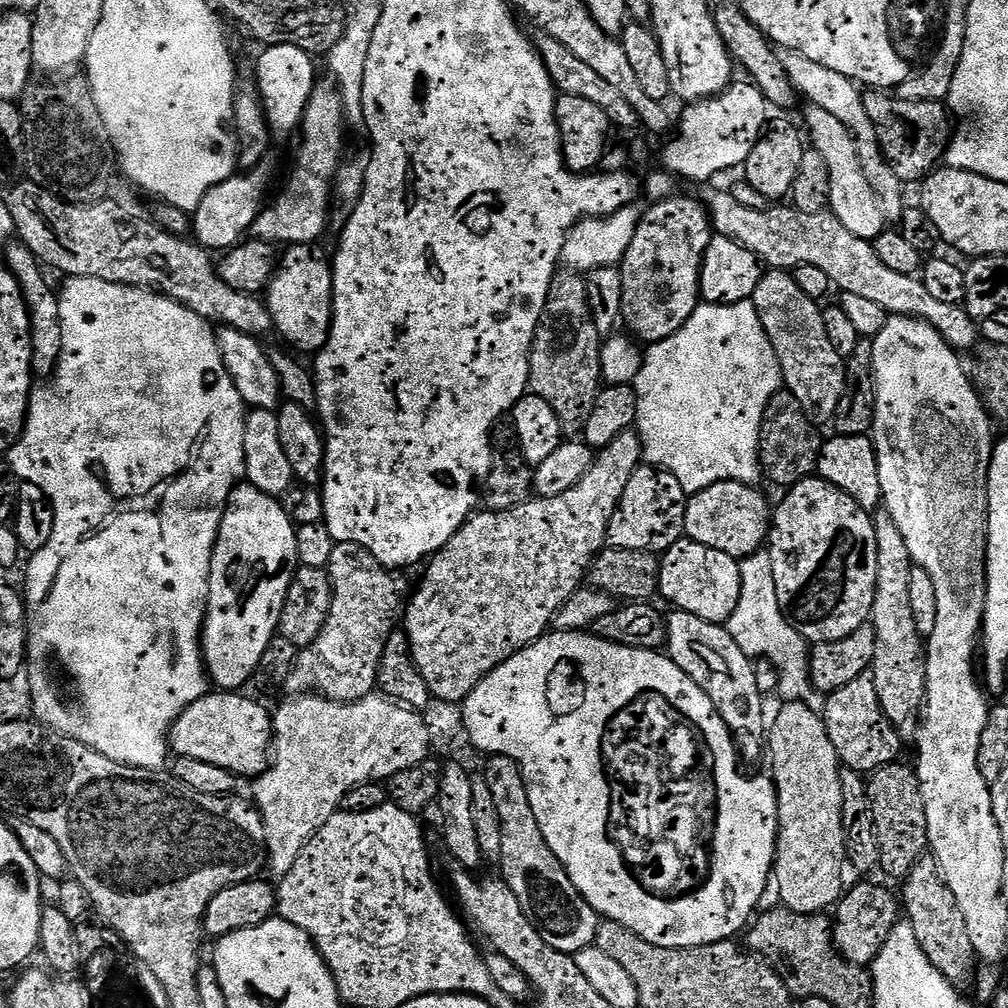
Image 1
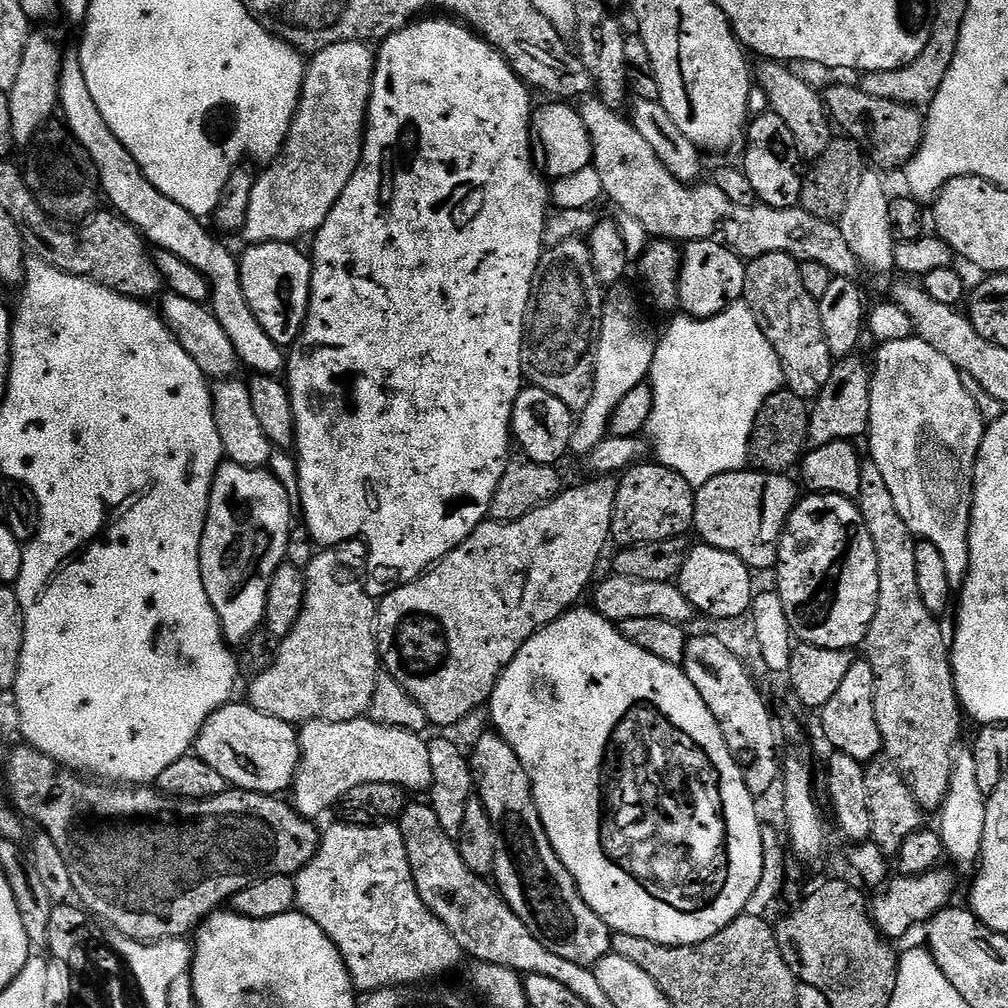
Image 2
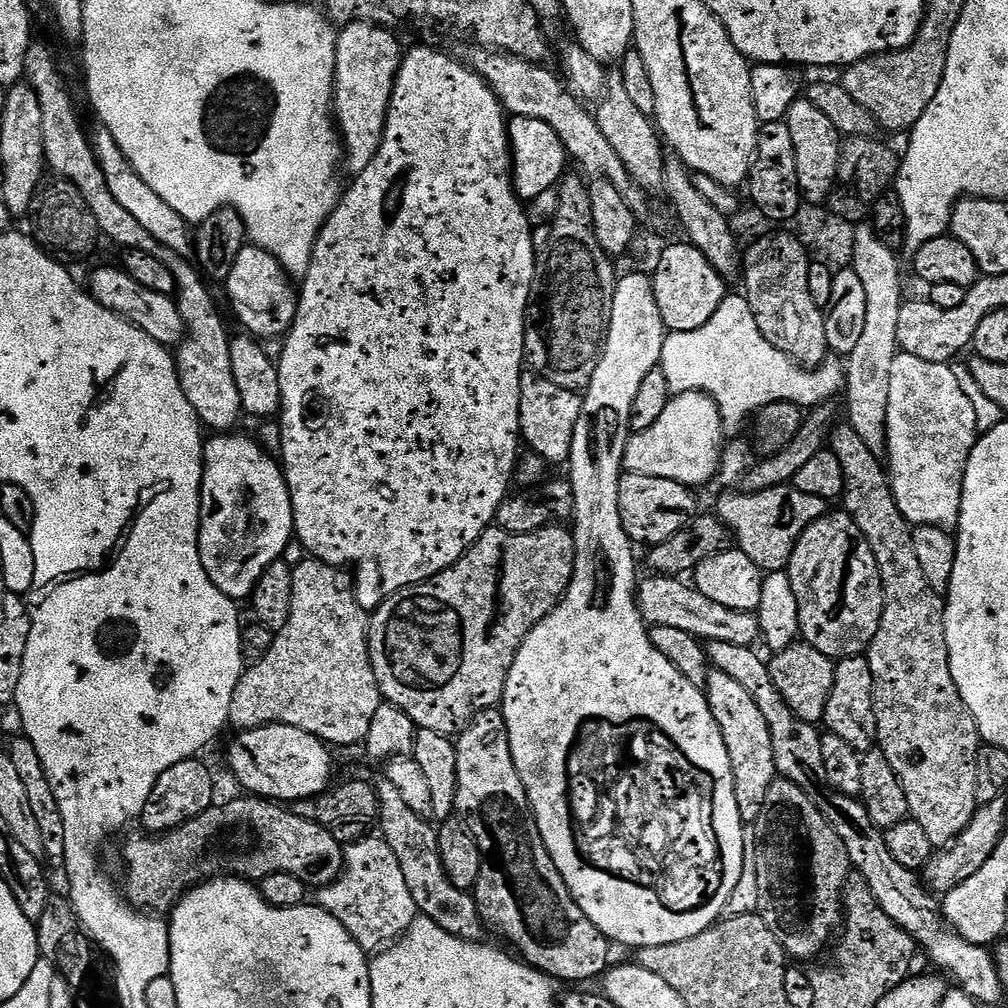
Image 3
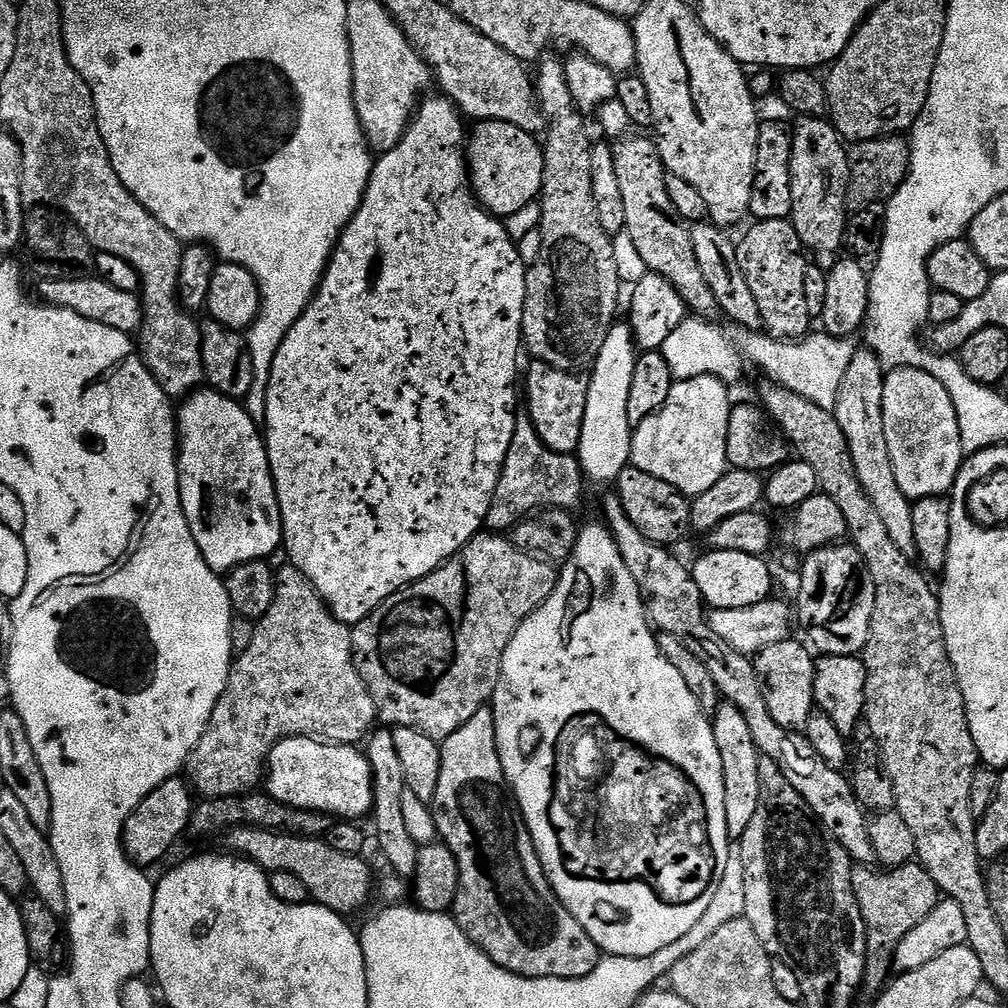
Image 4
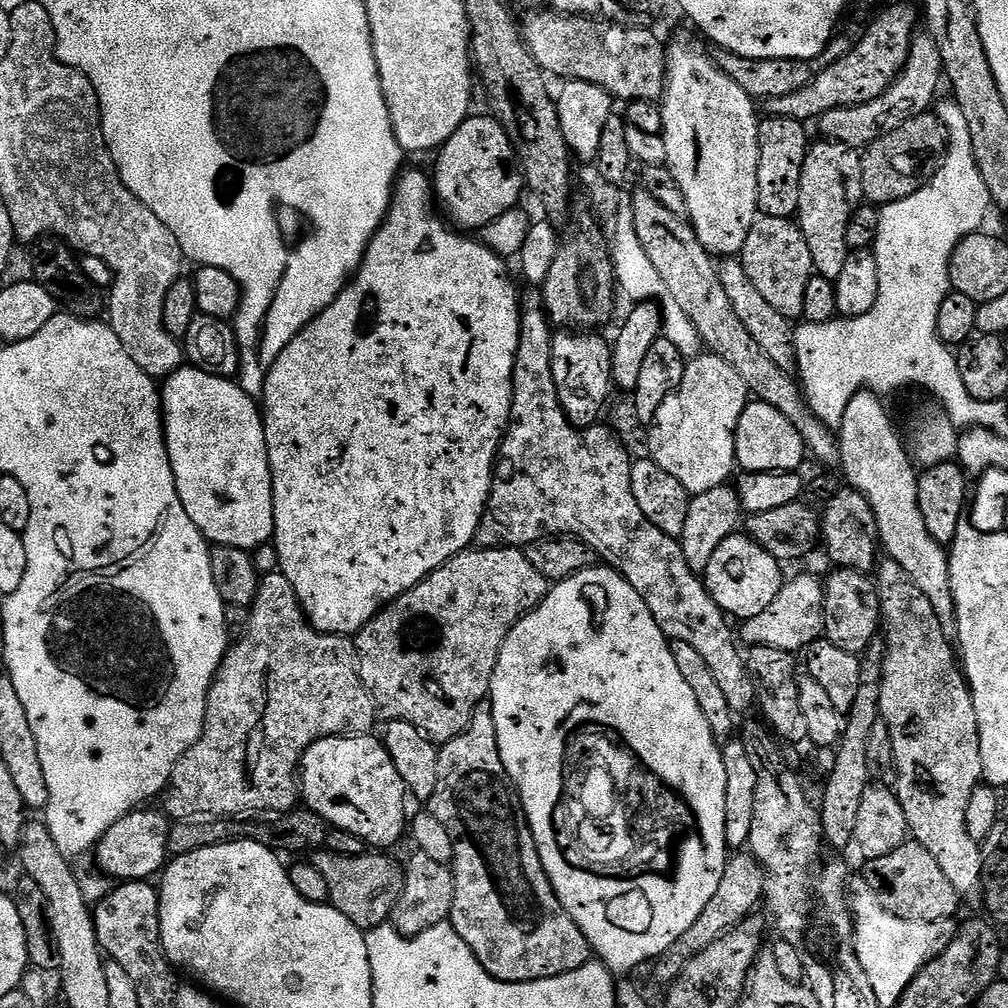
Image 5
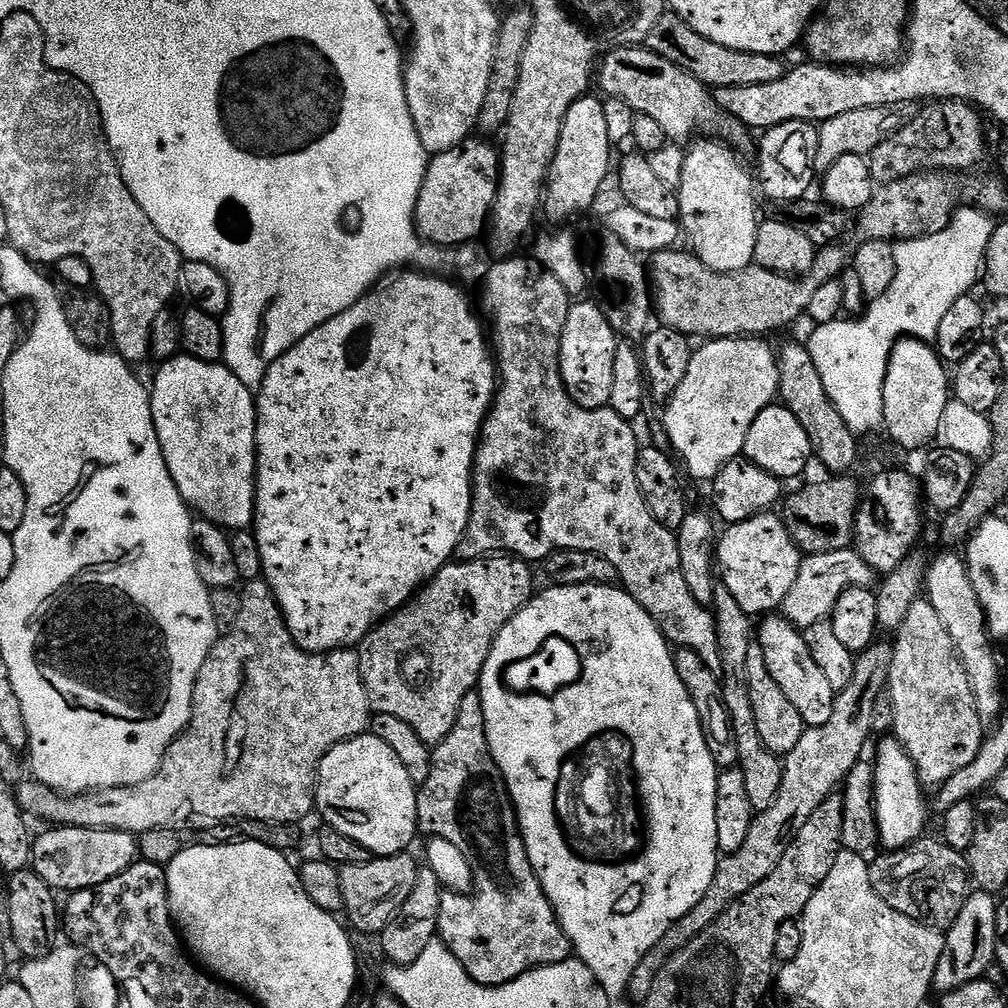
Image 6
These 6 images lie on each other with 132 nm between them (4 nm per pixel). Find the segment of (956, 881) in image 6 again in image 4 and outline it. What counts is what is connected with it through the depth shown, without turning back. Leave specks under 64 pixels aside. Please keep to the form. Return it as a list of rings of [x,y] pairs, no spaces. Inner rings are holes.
[[[911,862],[879,872],[876,866],[856,866],[852,869],[852,884],[860,899],[862,918],[868,927],[868,967],[864,974],[867,991],[879,993],[889,983],[888,971],[893,971],[896,945],[906,938],[918,922],[940,905],[942,893],[923,863]]]

